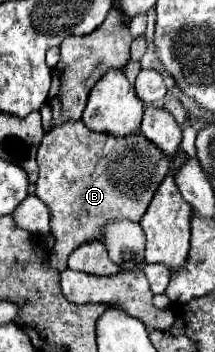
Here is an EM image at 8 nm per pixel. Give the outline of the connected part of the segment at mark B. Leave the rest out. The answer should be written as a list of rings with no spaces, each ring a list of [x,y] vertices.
[[[78,120],[52,128],[44,134],[38,150],[38,166],[40,166],[40,176],[36,182],[36,196],[44,200],[44,204],[50,210],[50,234],[56,240],[54,250],[50,254],[50,266],[62,272],[66,270],[66,260],[72,250],[76,250],[86,242],[104,240],[106,224],[116,220],[140,222],[156,188],[160,186],[160,180],[164,180],[164,176],[170,172],[172,162],[142,134],[128,138],[114,138],[110,134],[90,132]]]

